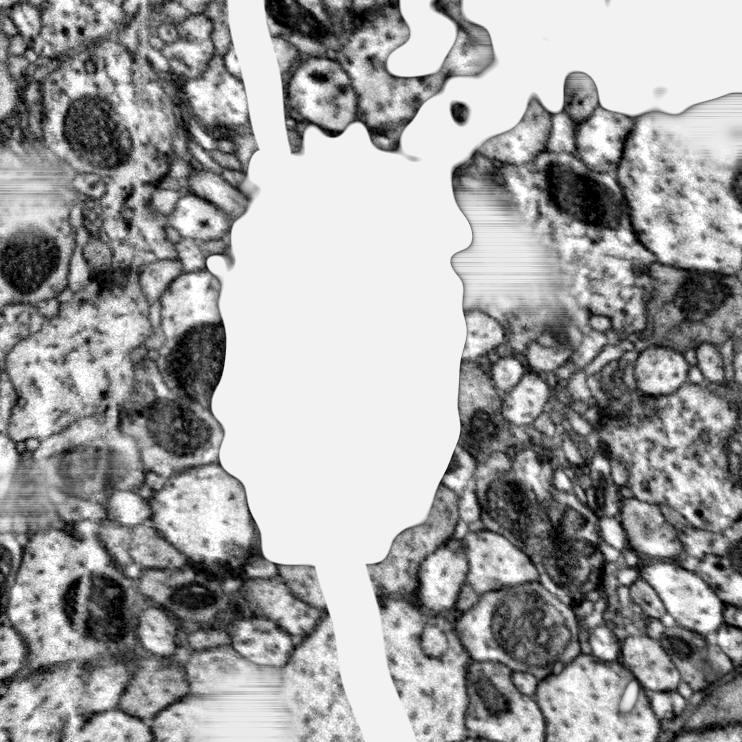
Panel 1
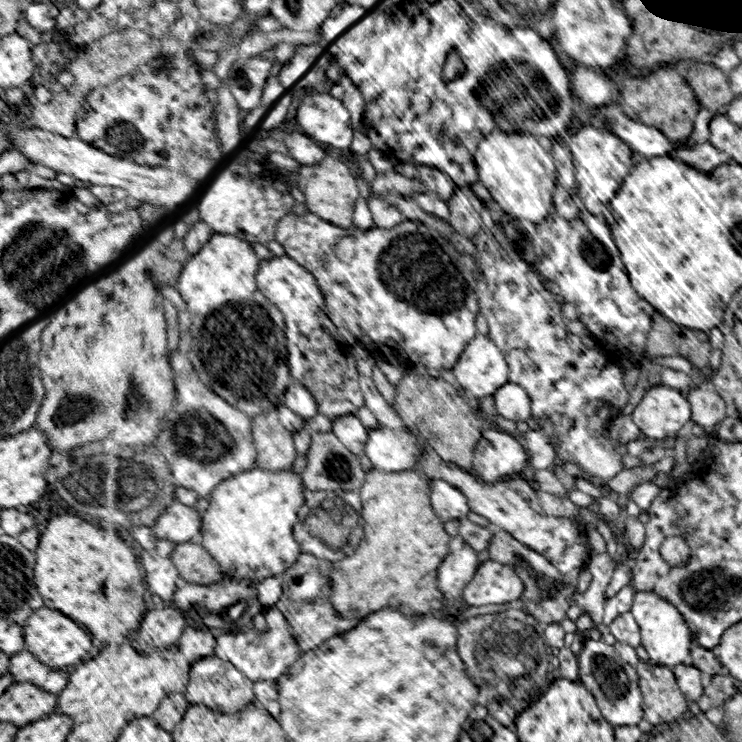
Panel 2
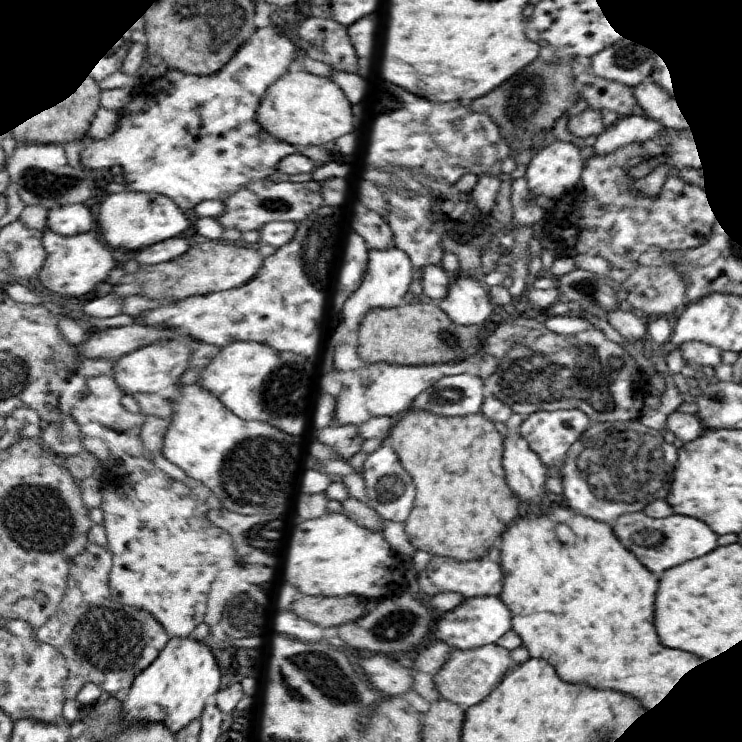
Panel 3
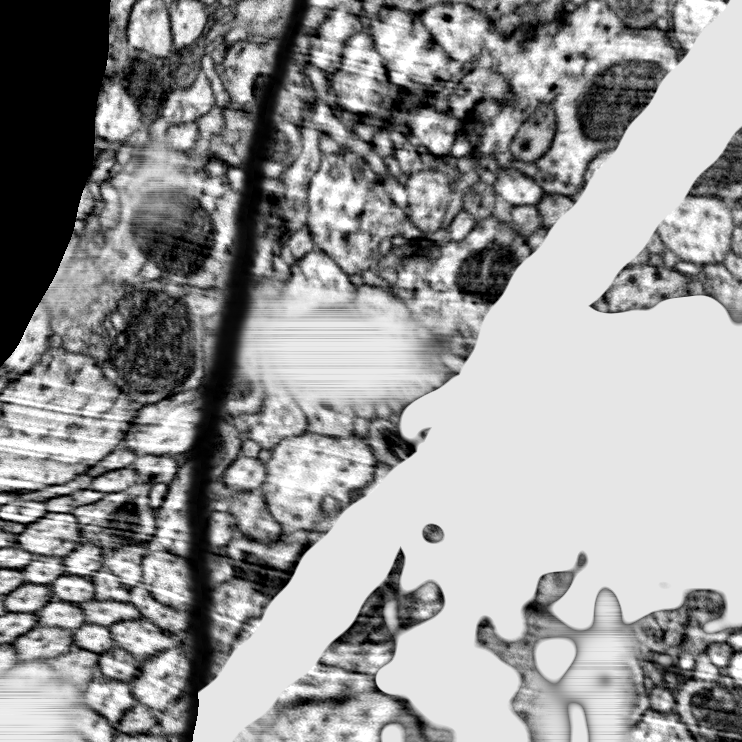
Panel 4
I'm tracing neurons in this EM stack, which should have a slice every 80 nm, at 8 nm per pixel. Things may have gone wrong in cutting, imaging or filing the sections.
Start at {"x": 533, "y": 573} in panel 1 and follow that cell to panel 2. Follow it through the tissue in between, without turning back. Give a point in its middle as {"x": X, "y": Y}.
{"x": 496, "y": 584}

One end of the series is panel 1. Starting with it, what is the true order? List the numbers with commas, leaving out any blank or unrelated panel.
1, 3, 2, 4

